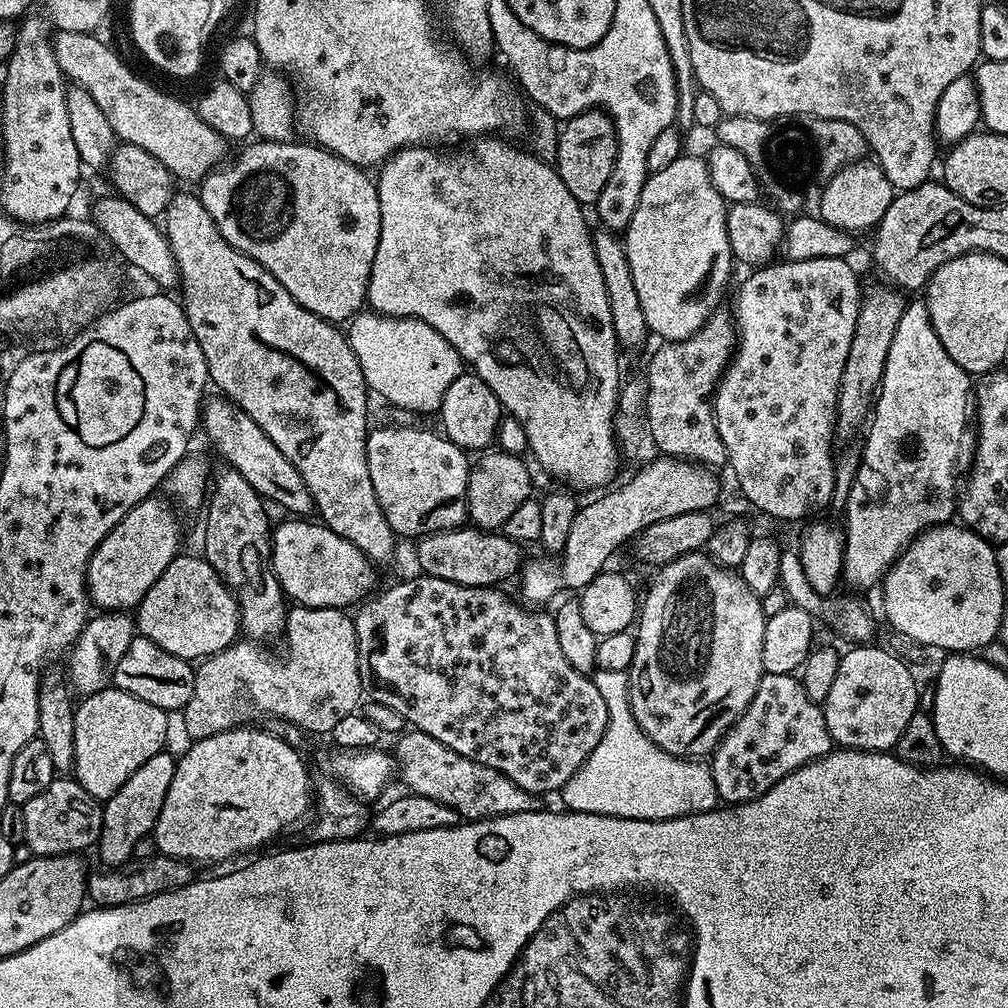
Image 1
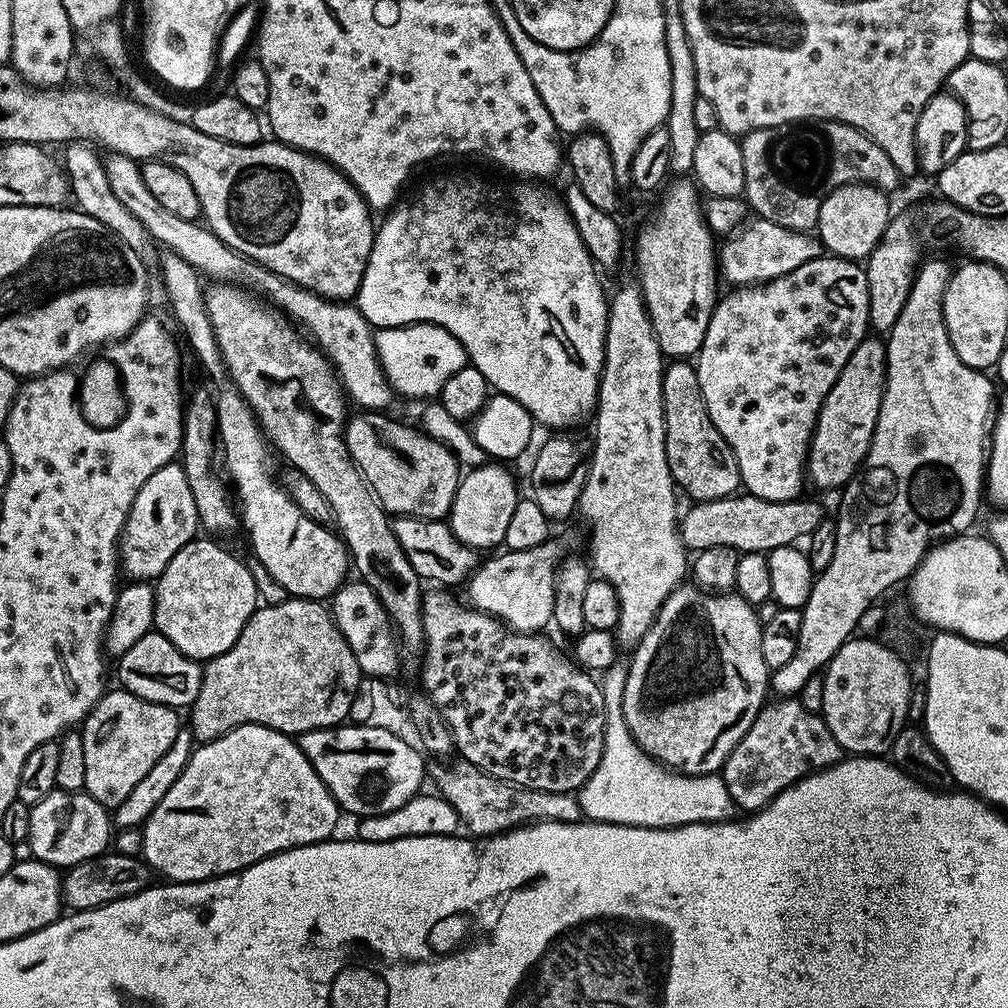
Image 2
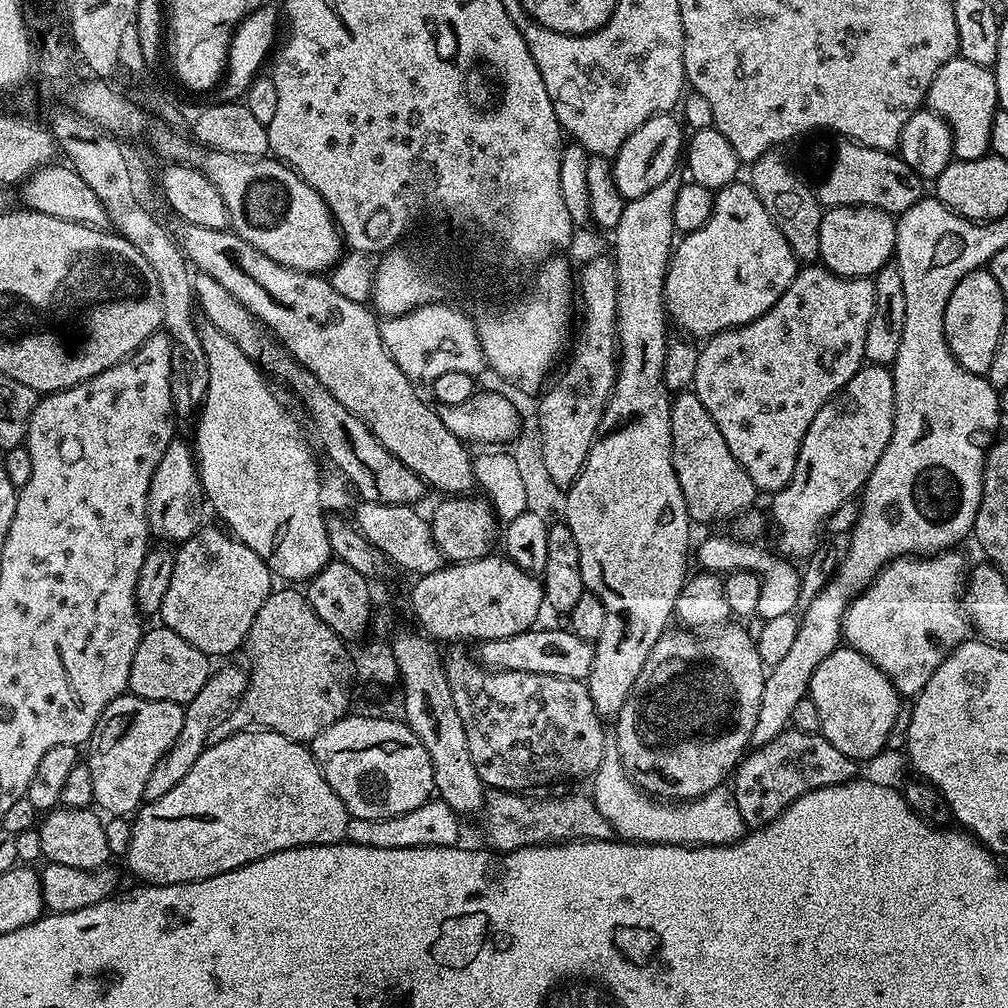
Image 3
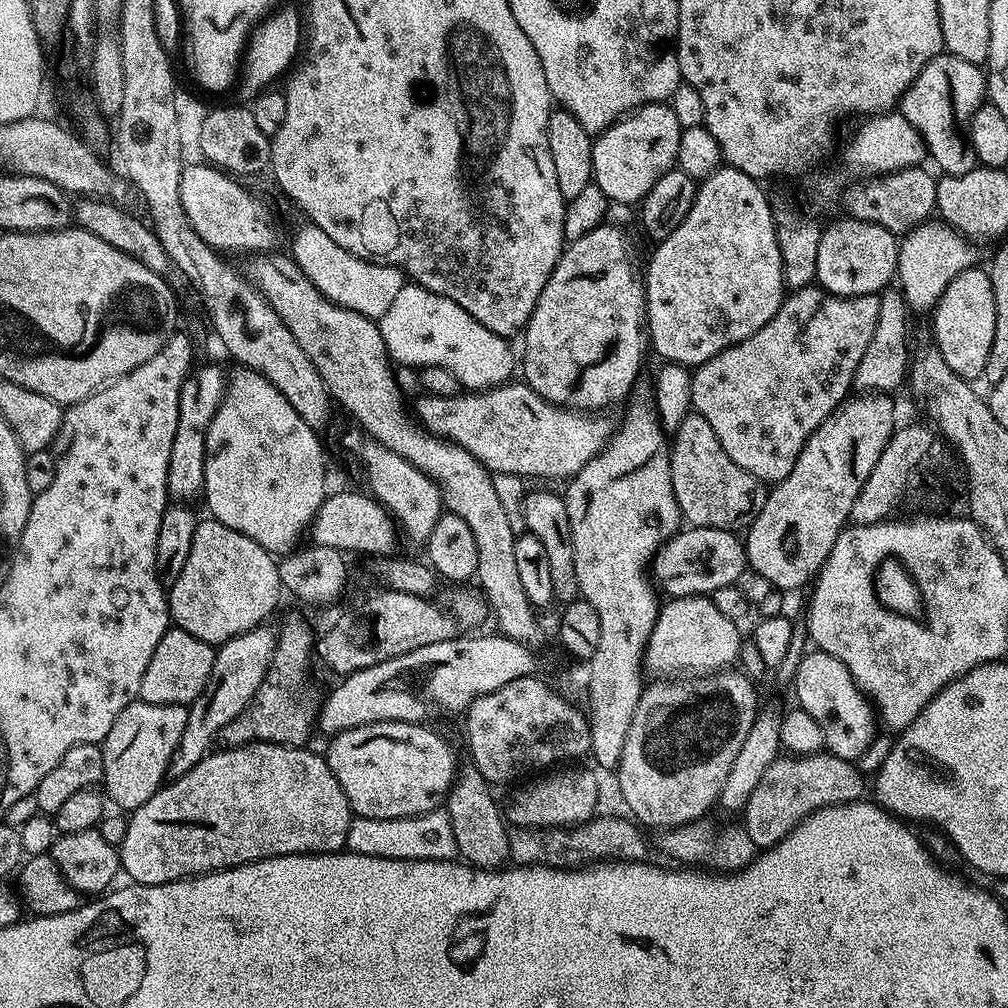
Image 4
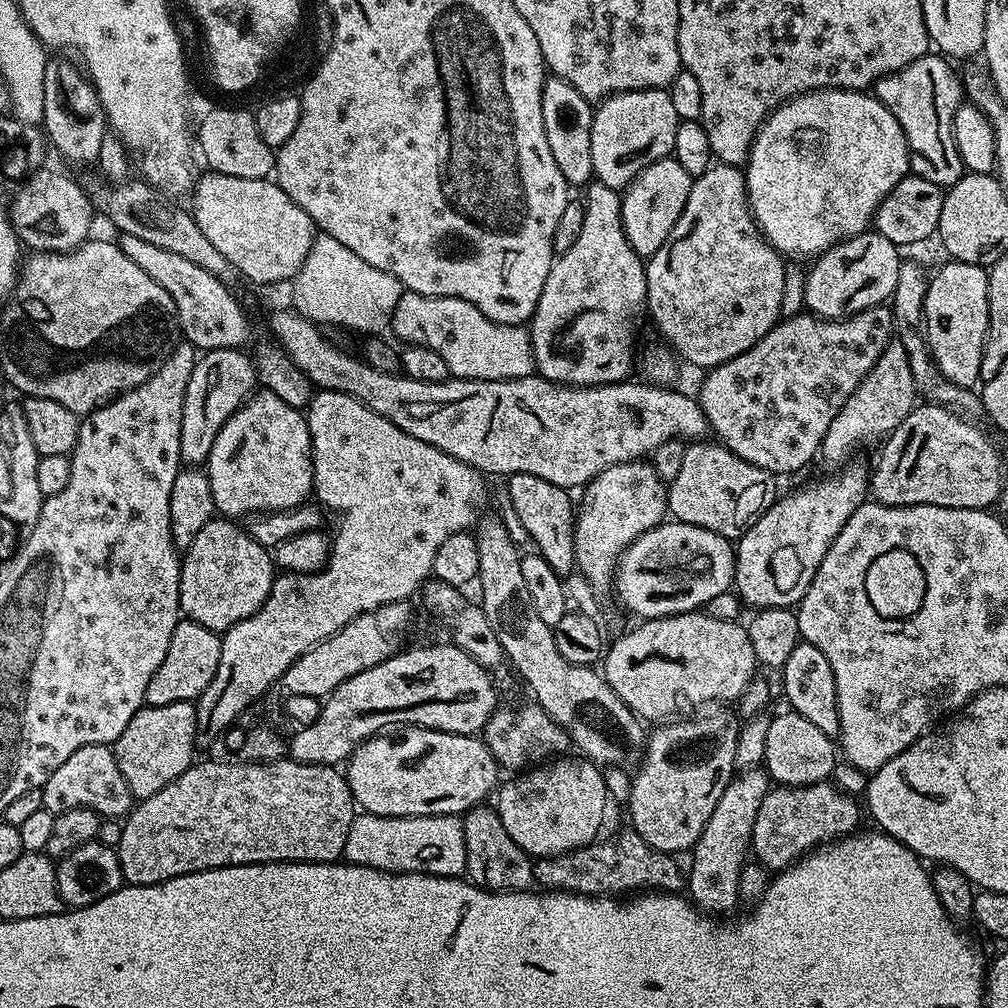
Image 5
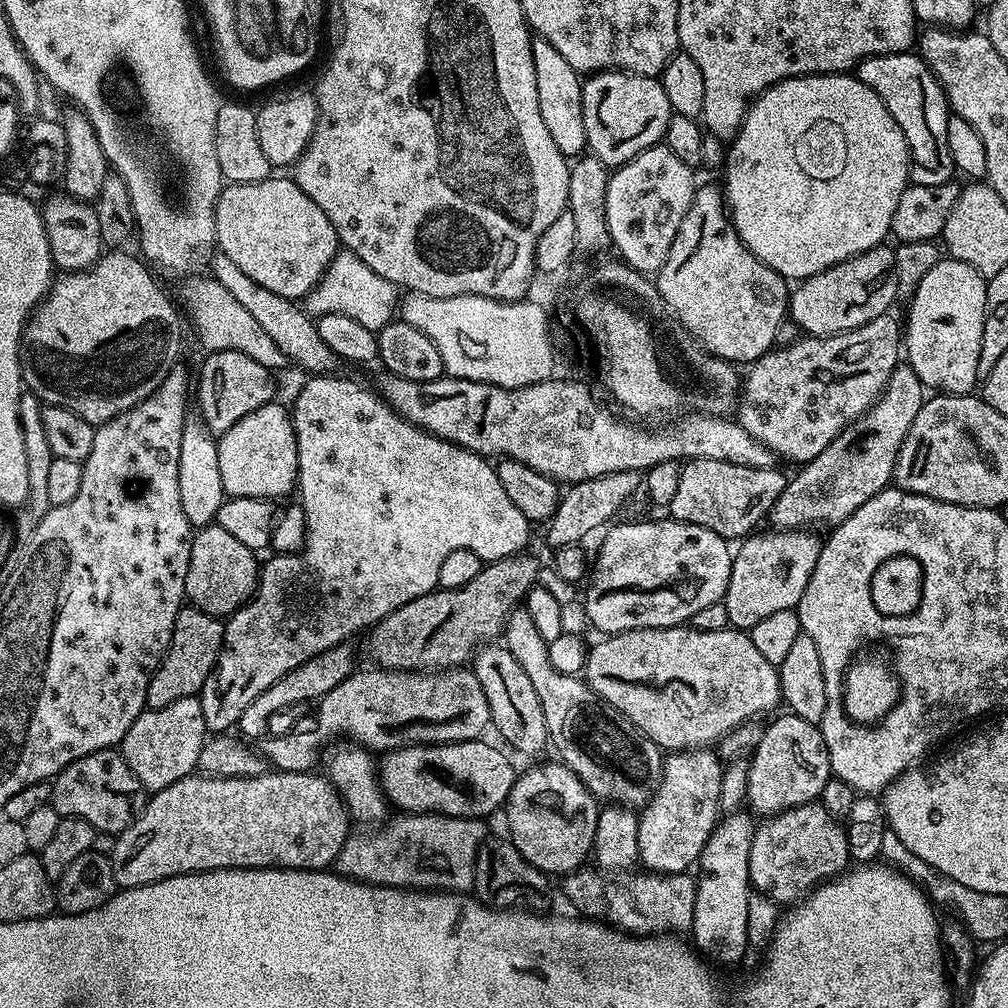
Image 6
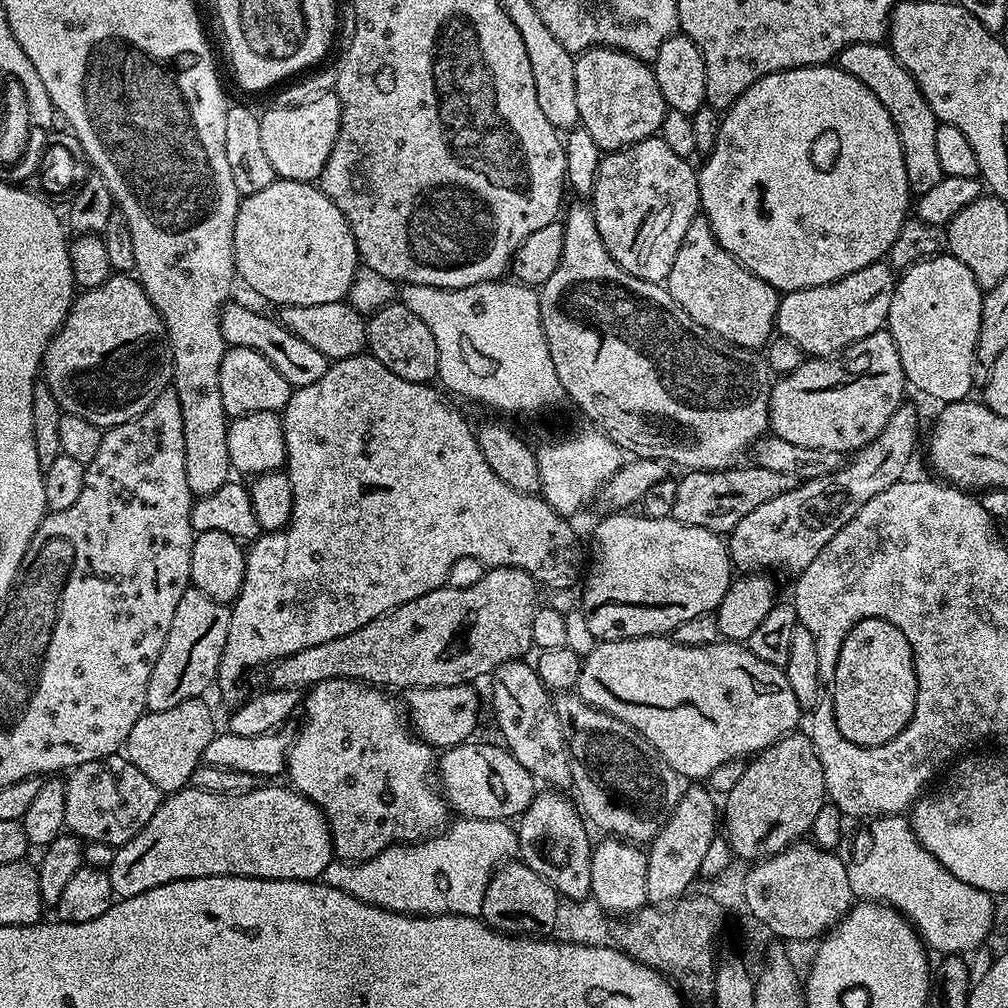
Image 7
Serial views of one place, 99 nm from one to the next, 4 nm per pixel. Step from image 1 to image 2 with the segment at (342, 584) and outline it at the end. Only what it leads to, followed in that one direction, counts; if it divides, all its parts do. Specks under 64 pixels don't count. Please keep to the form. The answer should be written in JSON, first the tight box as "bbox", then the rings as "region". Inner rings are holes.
{"bbox":[214,382,349,601],"region":[[[231,382],[225,385],[214,396],[218,448],[222,460],[224,456],[223,471],[230,481],[243,531],[248,531],[252,552],[260,559],[261,566],[288,591],[285,593],[289,597],[327,601],[349,575],[348,550],[331,527],[306,518],[278,476],[276,480],[277,457],[264,429],[236,385]]]}

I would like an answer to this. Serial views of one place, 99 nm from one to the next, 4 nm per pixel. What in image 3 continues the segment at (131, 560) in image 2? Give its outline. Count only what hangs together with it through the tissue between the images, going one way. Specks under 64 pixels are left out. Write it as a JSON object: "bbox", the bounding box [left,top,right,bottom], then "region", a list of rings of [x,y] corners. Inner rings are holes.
{"bbox":[148,438,206,542],"region":[[[173,438],[170,446],[166,446],[166,454],[162,454],[162,462],[158,462],[158,470],[154,470],[154,478],[148,491],[148,531],[157,541],[183,542],[200,531],[206,512],[206,497],[200,484],[200,470],[196,463],[193,445],[180,438]]]}

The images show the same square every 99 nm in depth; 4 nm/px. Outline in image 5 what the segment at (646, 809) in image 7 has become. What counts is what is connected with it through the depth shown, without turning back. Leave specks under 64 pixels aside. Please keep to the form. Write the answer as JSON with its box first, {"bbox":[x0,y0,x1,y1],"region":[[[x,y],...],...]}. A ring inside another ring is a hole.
{"bbox":[474,516,645,769],"region":[[[486,516],[474,528],[480,555],[479,599],[509,665],[515,675],[517,672],[528,683],[531,699],[568,731],[568,739],[581,757],[599,766],[635,769],[644,759],[645,725],[624,705],[595,667],[566,662],[566,658],[558,654],[553,625],[542,622],[542,618],[534,614],[530,590],[526,590],[526,578],[522,578],[522,552],[516,549],[507,526],[496,516]]]}

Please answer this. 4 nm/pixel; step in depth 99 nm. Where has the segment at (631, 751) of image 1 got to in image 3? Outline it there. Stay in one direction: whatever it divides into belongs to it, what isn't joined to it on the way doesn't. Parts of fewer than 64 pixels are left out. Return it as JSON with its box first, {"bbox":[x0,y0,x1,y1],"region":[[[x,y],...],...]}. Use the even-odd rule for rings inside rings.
{"bbox":[590,742,746,846],"region":[[[614,742],[605,743],[602,766],[598,766],[590,784],[590,799],[598,806],[598,814],[602,814],[606,822],[610,822],[613,833],[624,842],[689,846],[736,844],[746,835],[746,825],[731,787],[721,786],[710,790],[705,796],[679,802],[665,802],[649,796],[628,777],[624,763],[620,760],[618,746]]]}

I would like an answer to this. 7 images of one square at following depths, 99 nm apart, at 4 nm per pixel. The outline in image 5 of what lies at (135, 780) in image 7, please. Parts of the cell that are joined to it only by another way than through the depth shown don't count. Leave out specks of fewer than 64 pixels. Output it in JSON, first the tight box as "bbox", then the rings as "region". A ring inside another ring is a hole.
{"bbox":[42,744,134,818],"region":[[[95,744],[82,746],[82,750],[74,750],[50,778],[46,778],[42,788],[44,809],[50,813],[65,812],[75,808],[89,808],[102,818],[124,818],[134,807],[134,797],[130,786],[126,786],[126,778],[122,778],[122,770],[118,770],[116,753],[109,745]]]}

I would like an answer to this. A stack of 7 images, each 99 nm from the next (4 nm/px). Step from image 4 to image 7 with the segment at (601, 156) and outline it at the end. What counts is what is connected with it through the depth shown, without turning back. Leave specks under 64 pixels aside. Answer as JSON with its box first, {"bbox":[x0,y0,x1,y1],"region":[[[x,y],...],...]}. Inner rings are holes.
{"bbox":[574,48,666,153],"region":[[[587,48],[576,56],[574,86],[578,94],[580,124],[586,130],[590,130],[594,142],[598,142],[598,146],[605,153],[629,148],[631,144],[648,140],[659,133],[664,121],[666,105],[662,98],[662,90],[658,90],[655,71],[645,61],[617,48]]]}

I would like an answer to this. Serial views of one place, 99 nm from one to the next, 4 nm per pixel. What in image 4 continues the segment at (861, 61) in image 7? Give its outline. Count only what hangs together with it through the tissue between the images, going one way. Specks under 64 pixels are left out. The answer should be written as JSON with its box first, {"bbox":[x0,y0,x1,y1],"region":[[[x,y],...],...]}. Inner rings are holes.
{"bbox":[898,54,986,176],"region":[[[941,54],[935,56],[926,66],[922,66],[922,74],[914,78],[911,86],[904,91],[904,97],[901,98],[898,111],[901,116],[918,130],[918,134],[924,140],[924,146],[930,160],[933,160],[941,169],[939,170],[945,176],[957,176],[958,174],[970,174],[972,168],[977,167],[978,161],[972,152],[972,145],[969,144],[966,135],[968,121],[976,113],[981,104],[986,100],[986,72],[979,64],[971,64],[957,56]]]}

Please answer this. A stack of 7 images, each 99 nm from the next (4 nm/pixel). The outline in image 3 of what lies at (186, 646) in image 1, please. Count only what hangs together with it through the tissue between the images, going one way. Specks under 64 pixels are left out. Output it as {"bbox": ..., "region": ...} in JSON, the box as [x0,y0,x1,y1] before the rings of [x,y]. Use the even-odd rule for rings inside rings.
{"bbox":[158,527,274,658],"region":[[[201,527],[200,531],[175,549],[174,575],[170,577],[166,598],[162,598],[158,620],[163,627],[186,638],[190,646],[202,650],[209,658],[216,658],[230,655],[239,644],[241,647],[247,641],[250,626],[258,610],[262,610],[262,602],[266,602],[266,598],[274,590],[274,577],[266,562],[262,562],[262,558],[258,558],[258,554],[254,554],[250,546],[246,546],[219,527],[208,527]]]}

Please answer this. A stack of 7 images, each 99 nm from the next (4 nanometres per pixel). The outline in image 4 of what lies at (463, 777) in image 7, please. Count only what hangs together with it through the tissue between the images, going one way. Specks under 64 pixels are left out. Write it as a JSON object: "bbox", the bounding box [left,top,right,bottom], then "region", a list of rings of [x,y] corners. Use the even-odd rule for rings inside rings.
{"bbox":[326,720,458,818],"region":[[[391,720],[390,722],[374,722],[366,726],[354,726],[345,732],[339,732],[338,735],[331,737],[327,741],[328,752],[326,751],[326,759],[330,770],[334,774],[334,778],[338,778],[338,786],[342,786],[342,794],[346,794],[348,805],[352,807],[356,816],[365,816],[366,818],[406,818],[407,816],[420,816],[423,812],[435,812],[447,801],[448,794],[452,790],[458,775],[458,767],[456,768],[456,752],[439,736],[436,732],[424,728],[423,723],[407,724],[401,720]]]}

